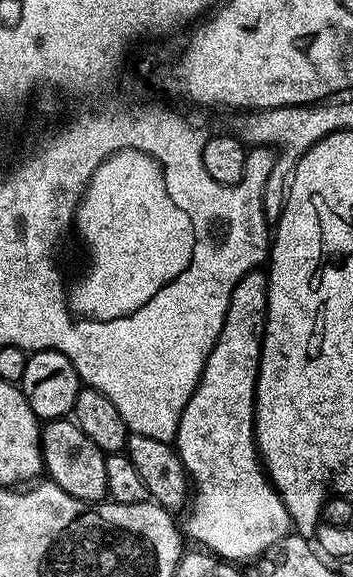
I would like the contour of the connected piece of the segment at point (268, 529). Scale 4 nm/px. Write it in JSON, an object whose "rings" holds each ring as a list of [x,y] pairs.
{"rings":[[[261,269],[249,271],[231,293],[223,329],[207,357],[201,380],[183,409],[175,440],[177,455],[192,486],[197,486],[185,523],[183,519],[184,534],[226,561],[256,561],[291,531],[289,510],[265,474],[257,454],[257,438],[253,436],[257,374],[268,308],[268,274]]]}

